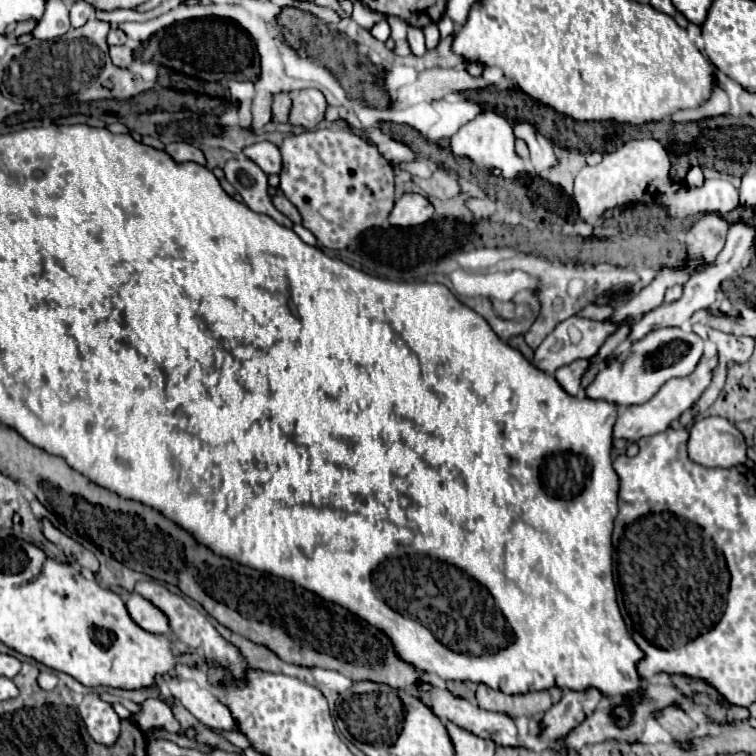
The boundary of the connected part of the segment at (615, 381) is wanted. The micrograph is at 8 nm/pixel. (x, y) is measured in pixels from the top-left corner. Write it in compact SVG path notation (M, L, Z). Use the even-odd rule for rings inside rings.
M664 328L664 330L654 330L652 334L648 334L646 338L642 338L640 342L630 342L622 348L620 356L610 360L610 364L606 368L602 368L598 372L598 376L594 378L594 382L588 386L586 394L588 398L594 398L594 400L608 400L608 402L614 402L618 406L630 406L630 404L640 404L640 402L646 402L648 398L652 398L652 394L656 394L660 390L660 386L672 378L680 378L680 376L688 376L700 356L702 356L702 338L698 334L694 334L692 330L680 330L680 328ZM676 340L682 340L684 342L684 362L678 364L678 366L654 366L656 364L656 358L654 354L676 342Z

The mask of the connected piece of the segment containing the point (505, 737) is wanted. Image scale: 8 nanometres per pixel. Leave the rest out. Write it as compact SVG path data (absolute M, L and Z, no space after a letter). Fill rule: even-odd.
M422 682L418 688L420 688L418 698L420 698L424 704L428 704L438 718L448 718L448 720L452 720L454 724L458 724L460 728L466 728L468 732L472 732L472 734L476 734L476 736L480 736L480 738L490 738L490 740L494 740L496 744L500 742L502 746L510 746L510 748L518 748L518 746L520 746L518 732L516 732L516 724L514 724L514 720L512 720L508 714L482 710L480 706L470 704L466 698L462 698L462 696L458 696L458 694L452 694L452 692L448 692L446 688L438 688L438 686L430 684L430 682Z

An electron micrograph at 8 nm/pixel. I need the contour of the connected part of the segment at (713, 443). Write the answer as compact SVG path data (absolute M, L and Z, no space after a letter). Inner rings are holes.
M698 418L690 430L688 456L704 468L732 468L746 464L744 434L726 418Z

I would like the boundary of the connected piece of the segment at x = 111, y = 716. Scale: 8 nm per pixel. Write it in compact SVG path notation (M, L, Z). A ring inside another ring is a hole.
M86 694L80 704L82 720L88 728L88 734L106 746L112 746L120 734L120 718L108 702L102 702L98 694Z

